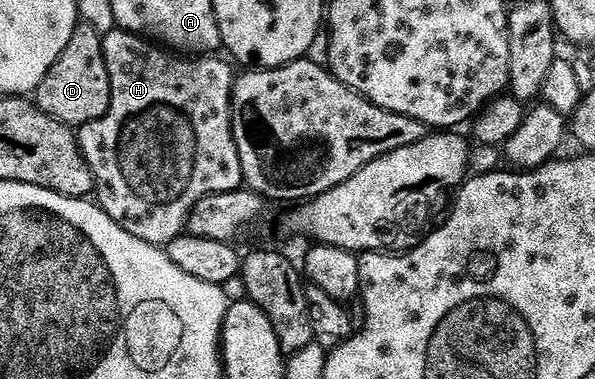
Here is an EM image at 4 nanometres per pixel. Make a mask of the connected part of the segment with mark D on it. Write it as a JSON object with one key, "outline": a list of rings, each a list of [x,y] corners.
{"outline":[[[88,24],[75,27],[75,35],[69,40],[65,52],[43,81],[37,104],[48,116],[72,128],[106,116],[111,108],[111,77],[107,71],[107,55],[103,52],[103,38],[94,27]]]}

